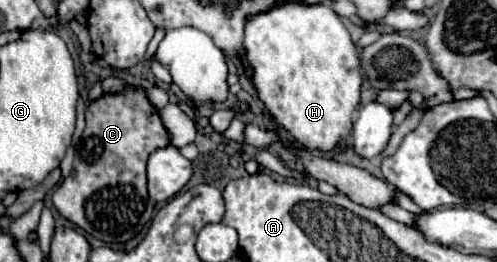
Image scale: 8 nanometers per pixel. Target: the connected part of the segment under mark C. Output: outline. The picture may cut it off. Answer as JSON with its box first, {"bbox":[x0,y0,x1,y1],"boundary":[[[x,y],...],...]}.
{"bbox":[53,85,169,245],"boundary":[[[127,85],[119,93],[105,93],[91,105],[87,105],[87,127],[83,131],[83,139],[77,145],[77,155],[75,155],[75,165],[73,165],[73,175],[61,181],[61,185],[53,193],[53,205],[55,209],[93,235],[95,239],[111,245],[111,243],[125,243],[131,241],[153,217],[155,203],[149,201],[147,195],[147,177],[145,177],[145,165],[149,155],[155,149],[167,147],[169,145],[169,131],[165,129],[159,111],[151,105],[147,97],[145,87],[133,87]]]}

